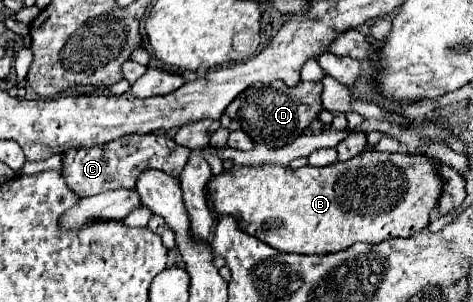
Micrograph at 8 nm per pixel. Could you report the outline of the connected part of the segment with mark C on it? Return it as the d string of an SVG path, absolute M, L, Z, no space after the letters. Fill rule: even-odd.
M132 133L124 135L116 141L90 147L90 149L72 149L62 153L62 177L70 191L74 191L80 199L98 195L102 191L115 189L136 189L136 175L146 169L158 169L166 175L178 177L190 157L188 147L180 147L166 133Z

